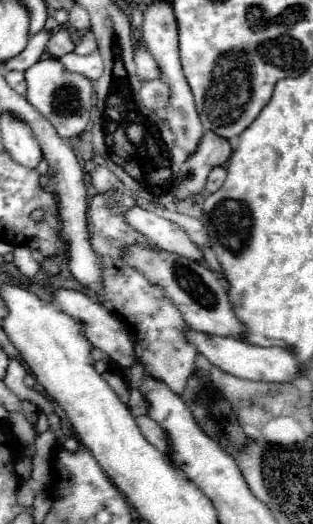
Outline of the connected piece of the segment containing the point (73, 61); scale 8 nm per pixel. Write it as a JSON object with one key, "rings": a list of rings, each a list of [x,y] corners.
{"rings":[[[74,51],[64,55],[62,59],[62,65],[68,69],[68,71],[74,71],[74,73],[82,73],[84,77],[96,81],[102,71],[104,71],[104,61],[100,59],[98,53],[90,53],[90,55],[76,55]]]}

